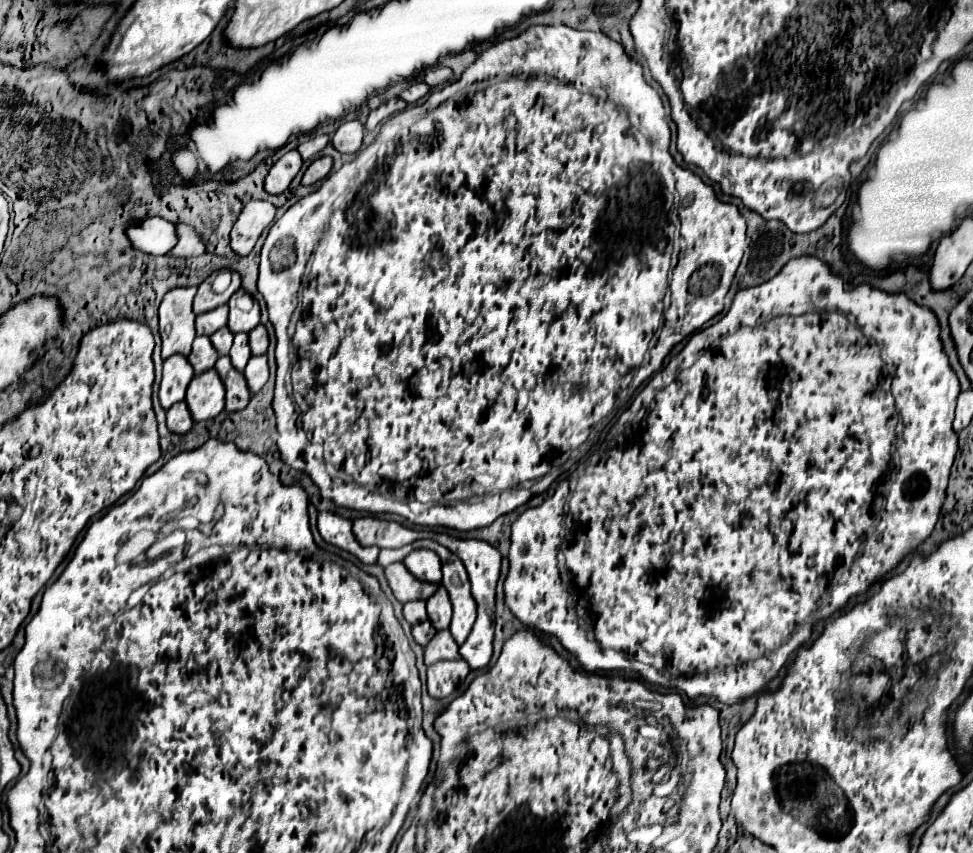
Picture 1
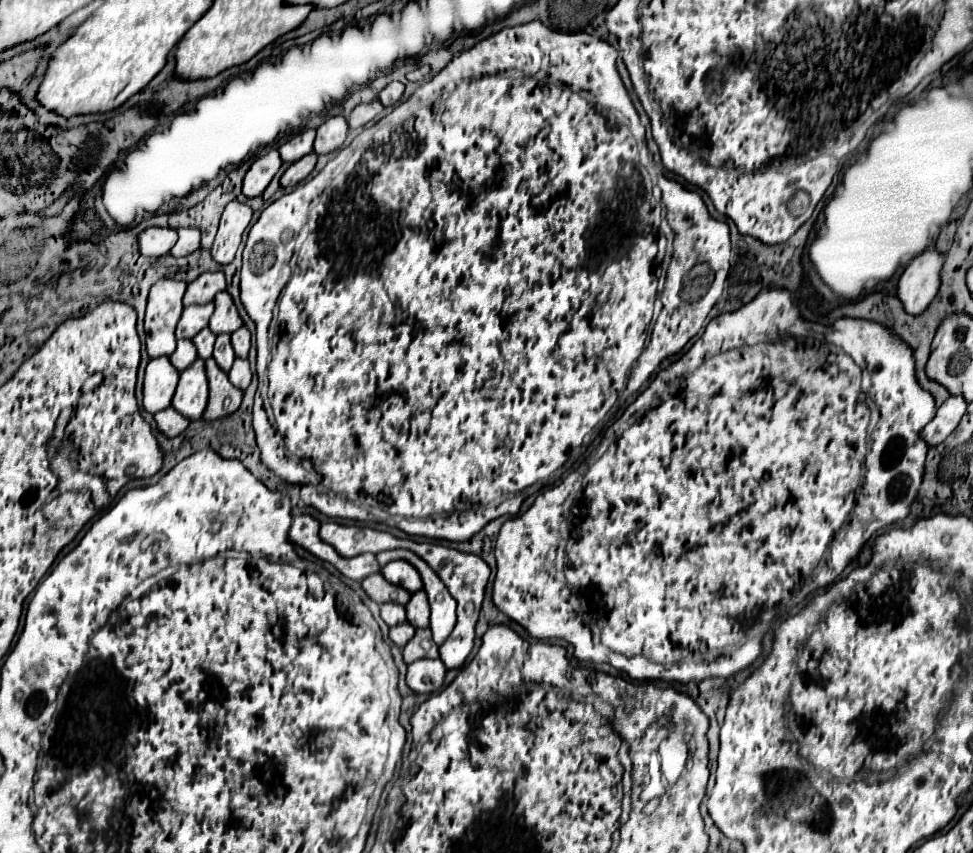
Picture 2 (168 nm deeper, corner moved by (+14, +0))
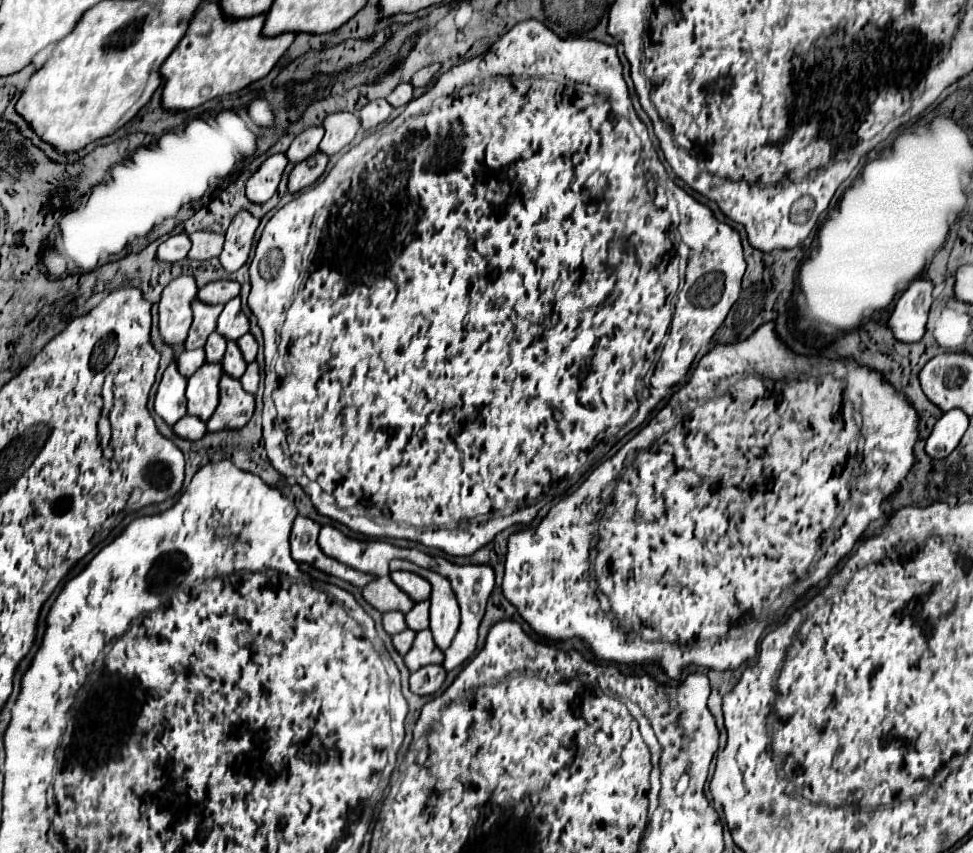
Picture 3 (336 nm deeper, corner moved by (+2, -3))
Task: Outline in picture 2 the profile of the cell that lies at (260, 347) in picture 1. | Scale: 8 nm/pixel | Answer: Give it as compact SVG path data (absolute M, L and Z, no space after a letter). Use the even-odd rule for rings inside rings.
M240 327L238 331L232 333L232 347L236 351L236 357L246 359L250 351L250 331L246 327Z

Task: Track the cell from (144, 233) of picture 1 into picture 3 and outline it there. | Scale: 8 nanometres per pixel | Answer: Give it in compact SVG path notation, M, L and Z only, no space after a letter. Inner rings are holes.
M180 234L180 236L170 236L168 240L164 240L160 246L158 246L158 258L164 260L164 262L178 262L178 260L184 260L188 256L188 250L190 250L190 238L186 234Z

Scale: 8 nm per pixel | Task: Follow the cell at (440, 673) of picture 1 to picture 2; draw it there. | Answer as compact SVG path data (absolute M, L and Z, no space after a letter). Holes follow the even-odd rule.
M420 659L408 665L406 683L414 693L434 693L444 685L446 667L440 659Z

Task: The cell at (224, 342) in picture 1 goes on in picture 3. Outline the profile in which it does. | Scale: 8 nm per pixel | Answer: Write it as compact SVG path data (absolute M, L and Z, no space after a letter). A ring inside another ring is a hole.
M212 332L208 336L208 342L204 346L204 352L206 352L206 362L220 362L224 352L226 352L226 338L222 338L218 332Z

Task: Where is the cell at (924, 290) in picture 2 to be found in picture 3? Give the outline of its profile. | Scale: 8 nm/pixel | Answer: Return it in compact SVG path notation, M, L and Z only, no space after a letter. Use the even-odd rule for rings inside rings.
M920 278L910 284L910 288L896 302L888 328L892 330L898 342L918 342L924 336L928 310L932 306L932 282L928 278Z

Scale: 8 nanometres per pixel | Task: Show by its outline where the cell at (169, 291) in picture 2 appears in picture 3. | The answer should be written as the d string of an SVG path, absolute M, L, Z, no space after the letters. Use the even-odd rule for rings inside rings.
M190 276L174 278L162 292L160 300L160 334L176 352L182 350L182 342L192 322L190 304L196 298L196 282Z

